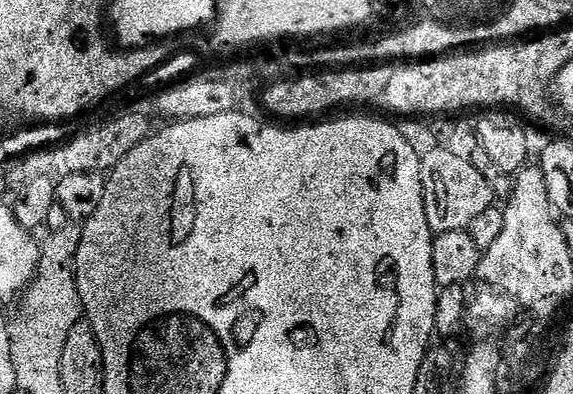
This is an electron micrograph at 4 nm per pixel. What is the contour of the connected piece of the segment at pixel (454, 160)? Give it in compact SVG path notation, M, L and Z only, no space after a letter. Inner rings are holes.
M444 146L433 148L421 156L421 181L425 195L427 226L433 233L464 232L472 229L473 223L494 207L495 197L487 178L459 154Z

